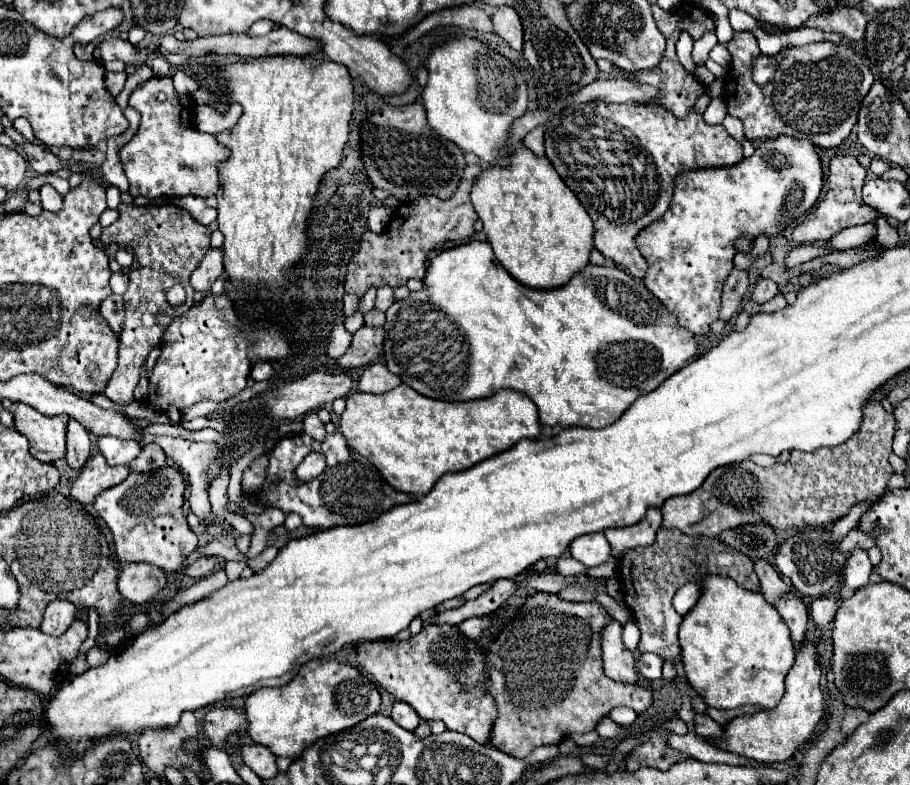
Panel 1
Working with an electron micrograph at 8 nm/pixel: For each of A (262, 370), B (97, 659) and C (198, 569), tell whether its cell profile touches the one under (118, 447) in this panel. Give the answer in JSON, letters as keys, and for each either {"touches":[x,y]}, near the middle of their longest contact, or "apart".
{"A":"apart","B":"apart","C":"apart"}

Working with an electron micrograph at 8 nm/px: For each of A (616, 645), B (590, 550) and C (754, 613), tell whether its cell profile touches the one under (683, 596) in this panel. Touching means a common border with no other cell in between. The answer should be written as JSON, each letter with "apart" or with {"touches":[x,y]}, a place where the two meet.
{"A":"apart","B":"apart","C":{"touches":[696,601]}}

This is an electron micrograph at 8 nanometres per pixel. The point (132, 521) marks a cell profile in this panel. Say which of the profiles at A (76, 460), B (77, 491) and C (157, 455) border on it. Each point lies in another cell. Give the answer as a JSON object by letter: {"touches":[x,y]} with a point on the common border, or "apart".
{"A":"apart","B":{"touches":[110,487]},"C":{"touches":[148,472]}}

